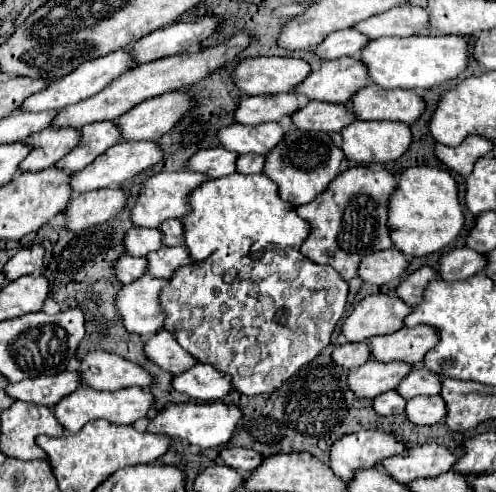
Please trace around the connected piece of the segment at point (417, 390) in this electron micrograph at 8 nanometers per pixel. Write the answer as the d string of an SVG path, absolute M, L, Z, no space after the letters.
M425 368L423 370L411 370L395 390L405 400L411 400L415 396L435 396L441 390L441 378L437 374L425 370Z

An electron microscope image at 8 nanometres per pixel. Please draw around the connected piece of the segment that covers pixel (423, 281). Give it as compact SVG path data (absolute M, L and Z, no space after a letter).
M421 266L419 270L415 270L413 274L409 274L399 286L397 286L397 296L409 304L415 306L421 302L423 298L423 288L427 286L427 282L431 282L433 278L437 278L437 272L431 266Z

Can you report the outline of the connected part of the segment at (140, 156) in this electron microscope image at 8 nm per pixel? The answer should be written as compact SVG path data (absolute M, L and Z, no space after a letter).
M117 142L117 146L111 146L105 154L101 154L97 160L93 160L85 170L79 170L69 180L69 186L73 186L73 192L89 192L89 190L101 190L109 186L119 186L125 180L133 178L141 170L157 164L163 158L161 148L157 142Z

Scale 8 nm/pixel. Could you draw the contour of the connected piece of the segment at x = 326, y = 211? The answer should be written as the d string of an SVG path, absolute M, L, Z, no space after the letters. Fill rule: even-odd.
M351 166L341 172L327 190L321 192L313 202L297 206L297 216L311 224L309 238L301 244L301 254L305 254L315 264L333 266L341 278L351 280L357 276L357 266L363 256L391 248L393 242L389 238L387 226L387 200L395 190L395 176L383 168L369 166ZM349 206L349 220L347 220ZM347 236L347 248L345 248Z

